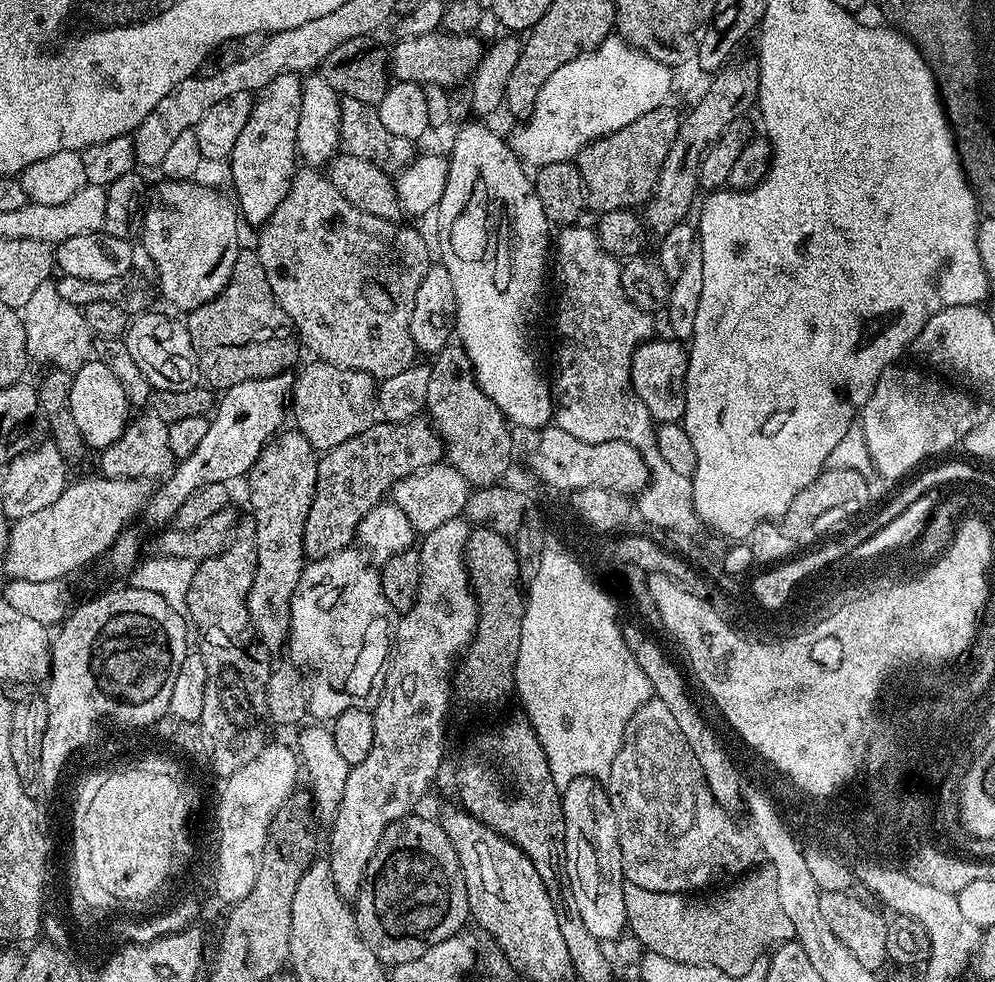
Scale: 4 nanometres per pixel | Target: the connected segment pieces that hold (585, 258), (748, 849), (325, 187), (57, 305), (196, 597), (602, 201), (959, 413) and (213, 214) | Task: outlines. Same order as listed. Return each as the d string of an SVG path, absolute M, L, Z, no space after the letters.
M564 226L559 229L560 237L554 240L554 268L556 264L556 356L560 359L560 369L556 372L556 384L554 380L554 424L555 427L566 430L566 434L574 434L574 438L582 438L582 442L626 442L636 447L646 458L659 457L660 451L656 445L657 425L652 419L650 410L638 398L638 394L632 385L630 378L630 366L632 365L632 355L634 350L643 344L644 341L653 339L652 320L653 313L644 312L630 298L626 298L626 290L622 290L622 278L620 277L621 261L608 253L596 237L595 231L591 227L580 228L581 226Z
M658 699L647 700L636 711L634 718L630 718L622 746L606 777L606 791L618 822L622 866L627 883L646 890L696 894L729 878L739 877L757 863L758 852L753 837L747 831L744 833L728 817L731 816L729 809L722 807L714 794L710 794L706 778L702 778L698 758L694 758L694 750L690 750L686 738L682 738L682 730L678 730L674 714L670 714L670 710L666 710Z
M304 166L297 171L296 175L292 177L292 185L290 190L286 194L286 198L282 198L282 202L278 202L278 210L274 210L274 214L270 214L270 218L263 226L259 229L260 241L254 244L254 250L260 256L262 262L262 270L266 270L266 282L270 282L270 290L274 290L274 298L282 306L282 310L286 310L286 314L292 319L292 325L296 328L296 334L300 338L301 345L305 349L308 348L313 352L317 361L325 364L333 364L339 368L345 368L346 370L358 370L359 372L365 372L370 374L372 379L381 382L388 378L393 378L394 374L399 374L402 371L417 363L418 360L418 349L414 338L410 334L410 314L414 314L414 298L418 294L418 286L422 286L422 278L426 278L426 270L430 267L430 259L428 260L428 244L424 241L424 236L416 228L407 228L404 222L397 222L394 220L387 220L386 218L374 218L374 214L366 214L360 212L355 206L346 200L342 194L342 190L338 190L338 186L334 186L331 175L325 174L323 171L317 170L315 167Z
M51 279L30 294L30 302L22 309L26 326L26 350L33 365L48 364L49 369L61 368L75 373L94 356L94 337L82 309L65 302L58 294L58 286Z
M244 514L237 519L232 543L218 556L201 561L196 568L194 579L187 596L187 615L206 634L214 632L228 642L238 642L249 631L248 594L253 584L254 570L257 569L256 519Z
M661 106L650 110L650 114L642 114L642 118L634 118L630 126L622 126L622 130L614 130L608 136L601 136L587 144L574 163L580 169L584 189L588 195L587 207L603 214L610 210L639 209L648 203L658 182L658 174L662 170L662 162L666 162L666 154L670 154L670 146L674 146L674 138L678 138L678 130L682 119L669 106Z
M900 367L887 368L882 378L878 378L878 386L865 402L858 424L864 432L873 469L886 479L896 481L907 477L913 471L911 468L927 456L936 456L955 444L957 447L978 423L976 408L967 391L947 388L912 368Z
M164 178L160 182L147 197L138 240L144 243L145 254L156 267L159 295L161 292L174 307L181 308L181 313L187 314L210 302L230 282L234 262L242 250L241 225L233 201L222 193L196 184L195 179Z

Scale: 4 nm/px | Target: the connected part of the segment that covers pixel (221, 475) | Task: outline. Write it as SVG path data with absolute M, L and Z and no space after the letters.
M286 371L270 378L238 382L238 386L223 389L221 396L224 397L221 400L219 397L215 405L214 415L209 419L202 443L194 450L194 454L190 454L190 458L179 461L163 483L153 491L146 509L149 522L164 524L168 520L169 523L182 506L182 502L190 498L190 494L201 492L211 484L232 482L235 476L247 477L265 444L281 431L280 423L283 422L284 416L286 420L286 401L293 383L293 373Z

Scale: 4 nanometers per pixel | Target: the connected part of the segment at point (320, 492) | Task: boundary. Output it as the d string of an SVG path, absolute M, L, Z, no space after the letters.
M423 415L404 423L374 422L362 434L327 449L316 466L316 489L306 518L303 548L307 559L321 560L353 547L362 518L391 493L402 478L445 459L444 443Z

